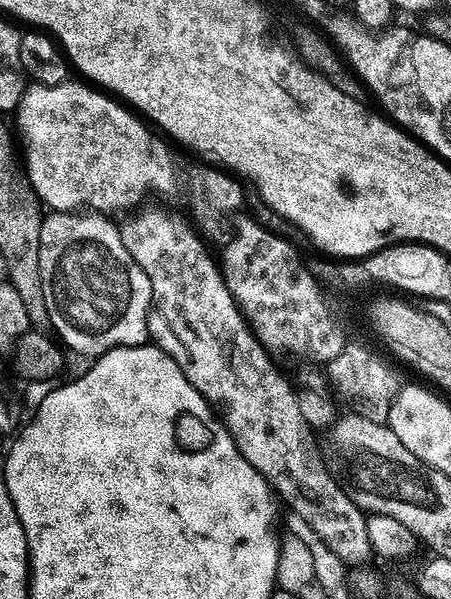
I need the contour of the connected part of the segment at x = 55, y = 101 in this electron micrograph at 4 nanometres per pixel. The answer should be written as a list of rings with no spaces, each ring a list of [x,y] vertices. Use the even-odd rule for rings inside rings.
[[[32,82],[17,108],[19,129],[28,142],[27,177],[40,201],[51,211],[79,213],[86,209],[111,217],[114,211],[137,206],[150,191],[169,194],[175,187],[175,159],[162,143],[164,140],[158,134],[151,135],[152,128],[130,106],[86,82],[78,82],[61,85]]]

